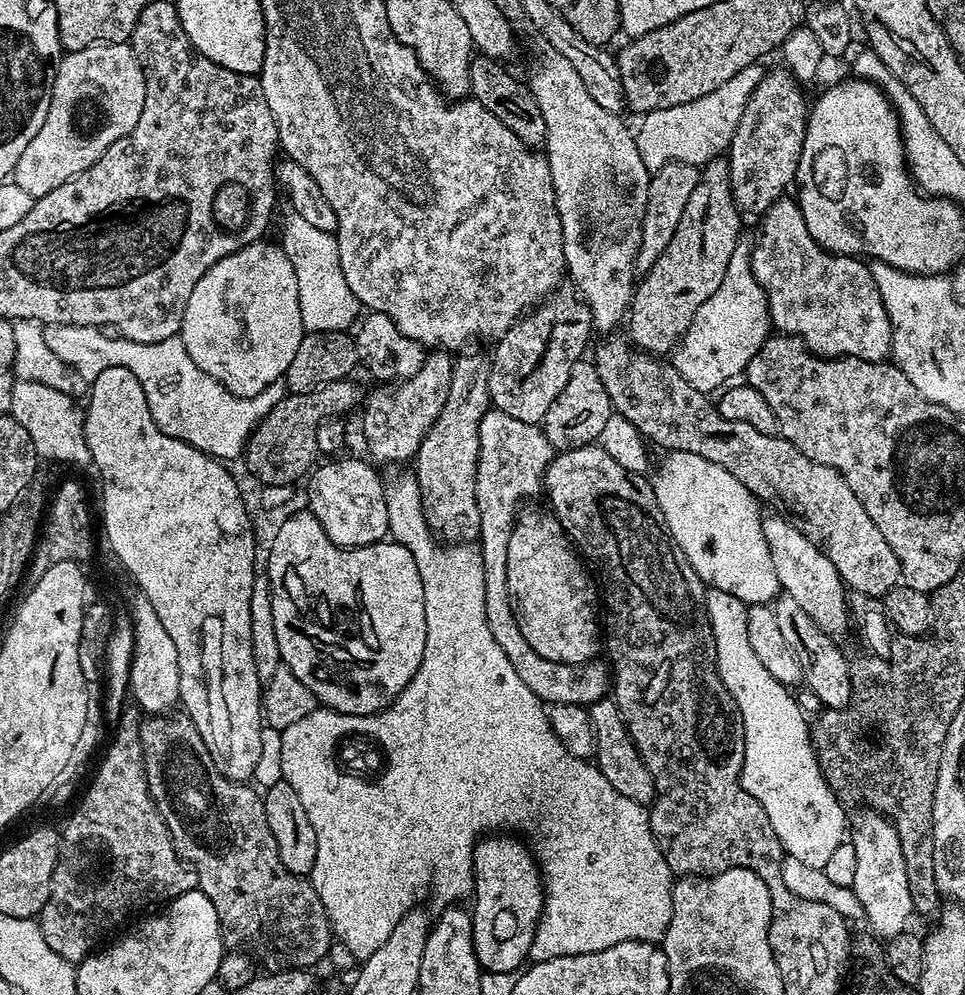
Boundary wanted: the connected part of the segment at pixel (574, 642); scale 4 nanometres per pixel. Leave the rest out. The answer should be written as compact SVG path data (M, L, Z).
M527 506L519 509L508 543L507 595L511 599L516 621L526 642L530 642L530 646L534 646L534 650L538 650L542 658L550 658L550 662L587 664L597 659L596 651L599 648L601 651L602 612L598 607L598 588L594 580L592 585L587 571L589 569L585 561L578 555L564 527L556 521L551 511L539 512L538 509Z

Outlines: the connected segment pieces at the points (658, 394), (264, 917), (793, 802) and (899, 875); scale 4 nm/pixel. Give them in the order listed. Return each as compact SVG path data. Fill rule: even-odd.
M617 334L609 335L596 348L596 356L594 355L594 363L598 370L598 378L602 378L602 386L606 386L606 394L611 400L613 411L624 419L628 419L634 427L641 433L645 441L656 443L658 447L664 448L668 452L690 452L698 454L702 458L706 458L710 462L714 462L718 466L722 466L722 470L730 470L730 474L734 474L734 478L738 478L738 482L742 482L742 486L746 486L746 490L750 490L757 501L763 502L765 505L773 504L777 513L783 514L787 519L791 520L802 534L806 534L806 538L810 538L810 542L814 542L814 546L818 546L822 550L822 554L826 554L826 558L830 558L830 562L834 562L834 570L838 570L838 574L844 579L845 585L853 593L861 592L867 598L882 598L887 592L901 583L900 563L894 554L894 550L890 550L886 538L882 538L882 530L878 530L878 526L874 526L874 518L870 518L870 514L866 514L866 510L862 506L862 502L858 502L858 498L854 494L854 490L850 490L850 486L846 486L846 478L842 478L842 474L838 474L838 470L834 470L830 466L826 466L822 462L814 462L810 458L806 458L806 454L802 454L802 450L798 450L789 440L785 440L783 436L777 434L762 434L762 430L754 430L754 426L749 426L747 422L734 422L731 418L722 418L719 407L715 403L712 404L705 393L699 392L694 386L690 386L690 382L686 382L686 378L682 378L682 374L667 359L661 358L659 355L650 352L641 352L637 350L627 339L624 340Z
M152 714L141 723L144 773L152 801L168 828L176 853L195 870L199 891L204 892L206 898L214 902L214 910L218 910L225 949L257 956L272 970L315 969L315 964L327 957L334 943L334 933L311 879L295 876L282 866L278 842L274 842L274 834L270 834L270 822L266 822L263 795L256 793L251 783L227 780L218 766L214 766L214 758L210 758L206 742L202 742L202 734L198 734L194 722L187 714L176 715Z
M709 587L704 598L704 610L708 613L716 670L739 708L740 721L744 724L744 765L740 771L740 784L760 803L762 810L766 810L766 818L770 818L770 826L774 826L785 853L798 858L798 862L806 866L823 869L826 861L834 855L834 850L845 843L846 812L844 816L845 805L838 799L820 768L816 746L810 735L809 717L800 707L797 697L791 696L792 692L776 681L770 671L762 666L758 655L754 654L747 634L749 605L734 598L734 594L726 594L726 590Z
M860 806L850 816L850 842L854 846L854 854L858 857L858 870L854 874L851 889L856 893L860 905L864 907L863 919L873 933L880 938L891 938L909 927L908 919L913 919L912 895L910 882L906 878L906 858L902 858L902 842L898 842L898 830L887 816L867 806Z

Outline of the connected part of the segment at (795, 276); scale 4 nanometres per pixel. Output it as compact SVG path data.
M788 199L775 200L763 213L760 233L754 236L752 245L754 278L758 278L758 286L762 286L768 299L771 327L785 336L797 336L817 356L853 356L859 360L887 361L892 351L892 323L878 294L871 267L855 256L839 256L820 248L818 242L810 238L799 203Z

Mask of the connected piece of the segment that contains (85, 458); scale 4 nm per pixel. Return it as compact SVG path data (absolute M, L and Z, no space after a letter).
M16 380L12 386L12 410L10 415L30 434L34 450L41 461L57 464L88 464L92 455L86 446L84 414L73 397L61 394L42 382Z

